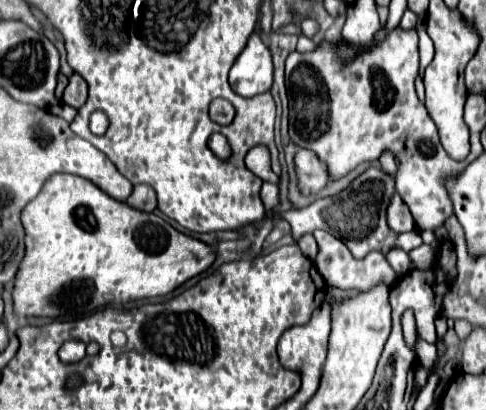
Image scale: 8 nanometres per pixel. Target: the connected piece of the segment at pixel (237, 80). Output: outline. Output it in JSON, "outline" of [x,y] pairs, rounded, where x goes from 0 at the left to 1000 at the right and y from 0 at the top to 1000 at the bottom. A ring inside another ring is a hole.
{"outline":[[[521,83],[488,137],[471,176],[471,205],[500,239],[541,229],[558,215],[558,127],[533,83]]]}

